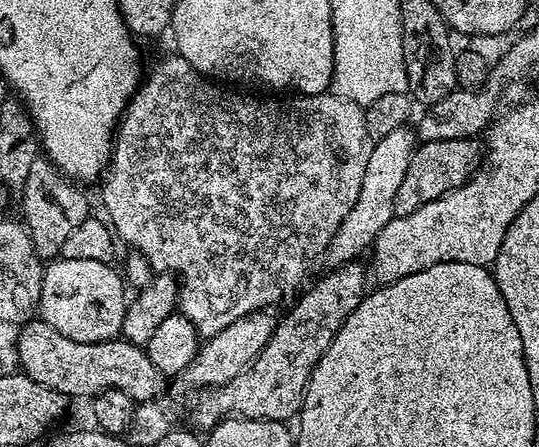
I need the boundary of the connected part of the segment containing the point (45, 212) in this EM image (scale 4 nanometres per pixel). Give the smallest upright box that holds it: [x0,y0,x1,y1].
[21,156,89,260]

